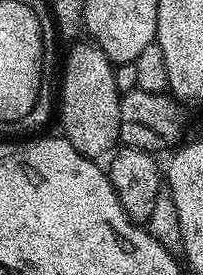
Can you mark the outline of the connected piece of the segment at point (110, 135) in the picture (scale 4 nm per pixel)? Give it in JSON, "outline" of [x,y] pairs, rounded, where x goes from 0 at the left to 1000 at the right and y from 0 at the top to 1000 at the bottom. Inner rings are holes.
{"outline":[[[433,153],[438,160],[379,160],[340,189],[340,207],[320,218],[320,280],[300,291],[300,465],[320,505],[340,509],[360,498],[369,480],[458,480],[458,575],[532,571],[542,556],[581,535],[596,476],[586,473],[586,385],[596,382],[601,338],[576,327],[576,302],[567,298],[567,236],[552,218],[527,211],[527,196],[502,182],[493,164],[473,153]]]}

